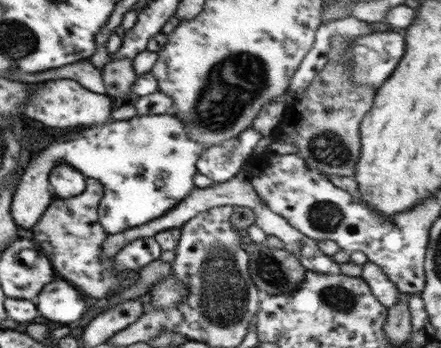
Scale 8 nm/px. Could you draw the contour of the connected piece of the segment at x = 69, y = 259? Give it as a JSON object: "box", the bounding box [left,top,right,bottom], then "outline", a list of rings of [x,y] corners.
{"box":[30,178,138,298],"outline":[[[84,178],[85,189],[67,199],[53,197],[50,204],[41,214],[39,221],[30,229],[32,233],[31,241],[35,242],[41,254],[47,258],[55,270],[55,277],[65,280],[75,289],[83,291],[85,297],[103,298],[108,295],[113,295],[114,291],[121,287],[128,287],[138,278],[138,271],[122,271],[116,273],[112,269],[112,257],[104,257],[100,251],[102,250],[102,241],[107,237],[107,233],[103,231],[101,224],[98,222],[96,207],[99,205],[99,200],[102,196],[102,187],[96,179]]]}

